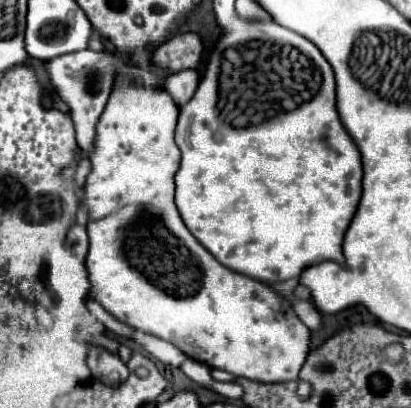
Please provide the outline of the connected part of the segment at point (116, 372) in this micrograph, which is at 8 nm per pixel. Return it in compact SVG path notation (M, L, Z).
M95 345L87 347L87 365L91 373L97 379L101 379L105 385L119 385L129 375L127 365L115 353Z

